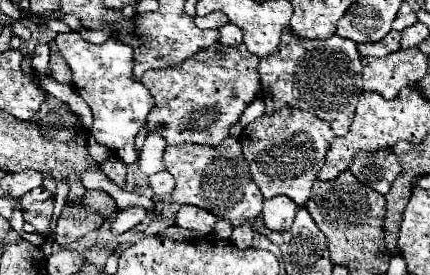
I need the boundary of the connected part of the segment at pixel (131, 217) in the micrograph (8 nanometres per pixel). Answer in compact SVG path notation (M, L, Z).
M128 207L128 209L122 209L122 211L118 211L116 219L110 223L110 231L114 235L120 235L120 233L132 229L134 225L138 225L144 217L146 217L146 209L144 207Z

